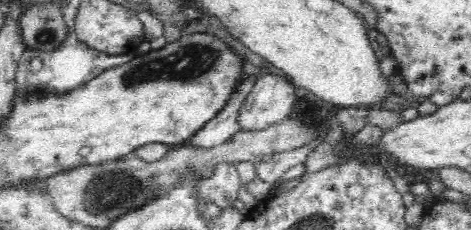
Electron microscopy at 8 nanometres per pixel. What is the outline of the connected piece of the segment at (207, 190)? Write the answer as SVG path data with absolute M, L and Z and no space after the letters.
M220 160L215 165L213 176L196 185L195 197L212 200L220 209L232 208L233 201L238 200L241 185L235 164Z

